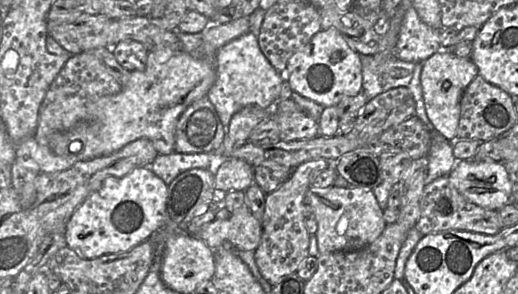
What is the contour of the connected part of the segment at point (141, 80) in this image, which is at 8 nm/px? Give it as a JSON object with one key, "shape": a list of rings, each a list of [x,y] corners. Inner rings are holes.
{"shape":[[[248,17],[224,24],[211,24],[203,32],[201,52],[191,55],[186,51],[152,50],[145,68],[131,71],[129,80],[118,93],[101,96],[89,102],[87,119],[65,131],[50,134],[47,145],[38,144],[34,160],[42,173],[62,172],[76,162],[110,155],[140,138],[149,139],[158,154],[175,151],[176,123],[182,112],[195,100],[208,94],[216,80],[213,63],[215,53],[228,42],[250,32]],[[72,141],[82,142],[78,153],[70,151]]]}

